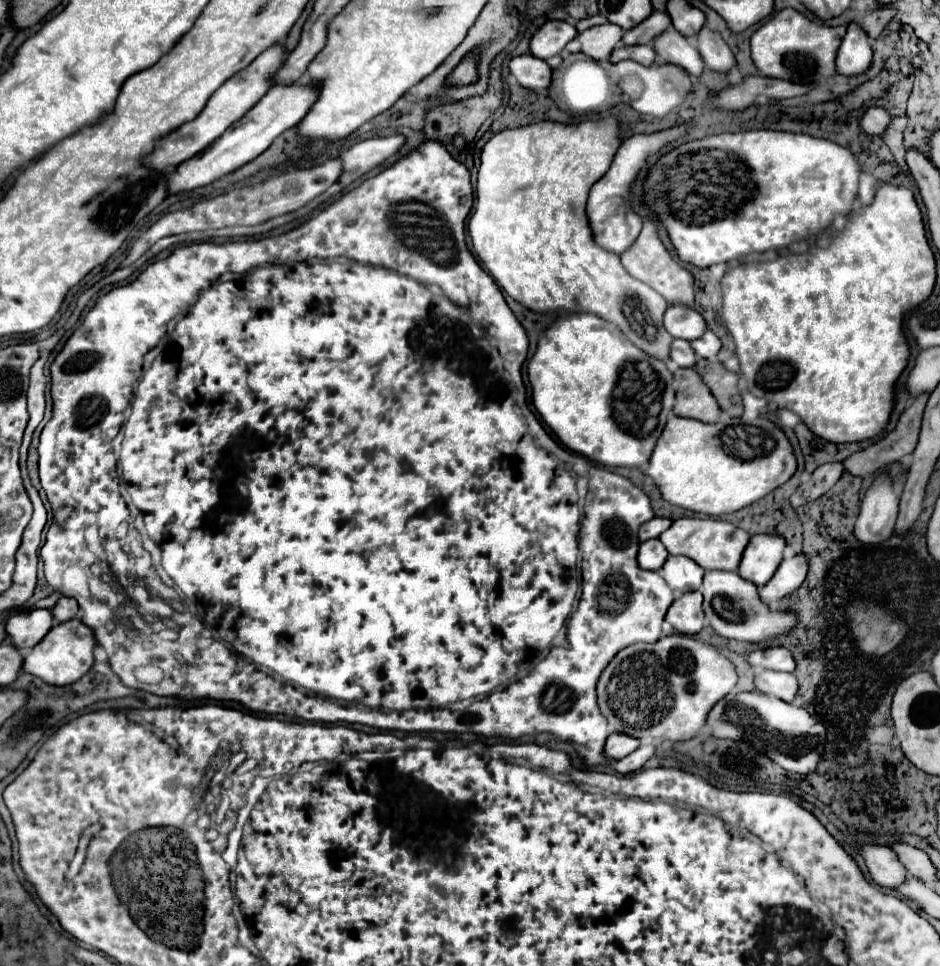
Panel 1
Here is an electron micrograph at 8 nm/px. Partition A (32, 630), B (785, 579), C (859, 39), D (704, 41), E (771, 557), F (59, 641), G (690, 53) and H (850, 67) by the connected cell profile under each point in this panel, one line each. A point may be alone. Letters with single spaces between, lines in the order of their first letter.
A
B
C H
D
E
F
G

